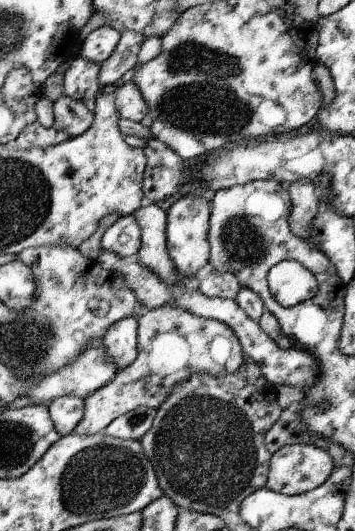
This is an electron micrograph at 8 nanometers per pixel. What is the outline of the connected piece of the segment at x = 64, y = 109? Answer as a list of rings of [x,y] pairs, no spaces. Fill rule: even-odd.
[[[63,95],[53,103],[53,128],[66,132],[70,138],[82,135],[92,124],[95,113],[88,111],[82,100]]]

